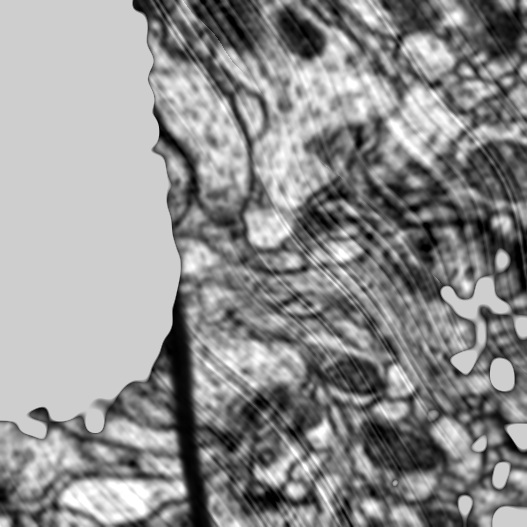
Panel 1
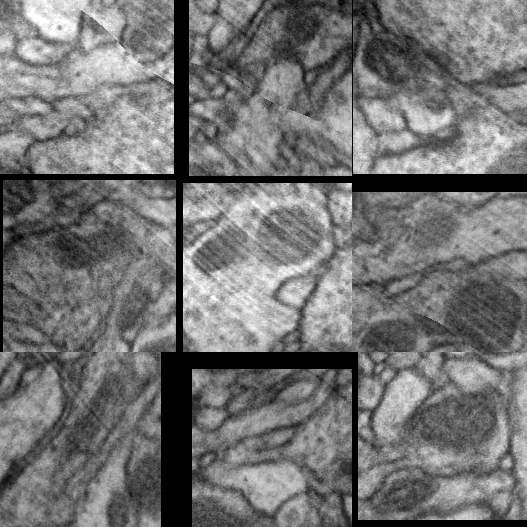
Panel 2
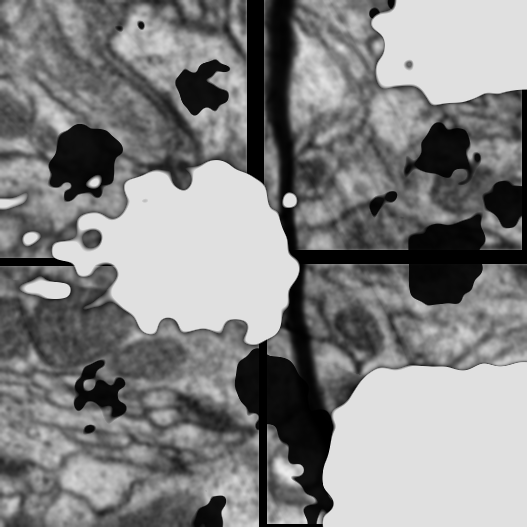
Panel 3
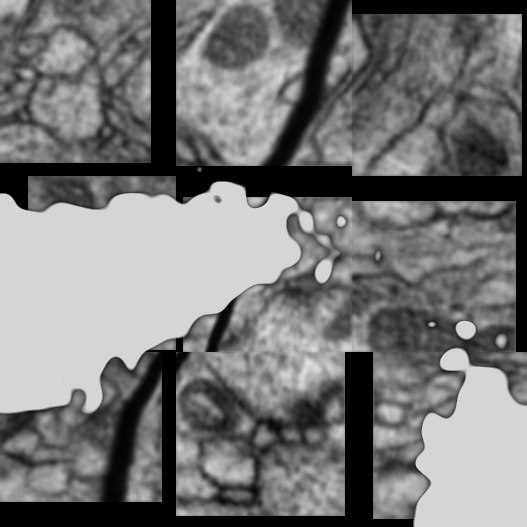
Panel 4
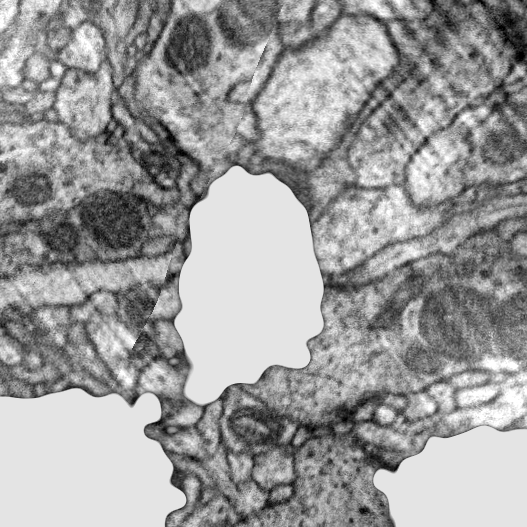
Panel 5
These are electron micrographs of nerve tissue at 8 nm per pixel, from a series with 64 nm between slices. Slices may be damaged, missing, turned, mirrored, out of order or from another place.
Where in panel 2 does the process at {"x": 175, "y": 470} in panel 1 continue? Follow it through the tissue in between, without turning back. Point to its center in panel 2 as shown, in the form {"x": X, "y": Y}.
{"x": 236, "y": 452}

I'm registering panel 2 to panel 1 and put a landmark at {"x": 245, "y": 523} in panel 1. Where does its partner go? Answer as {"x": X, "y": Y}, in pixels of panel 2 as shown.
{"x": 459, "y": 157}

